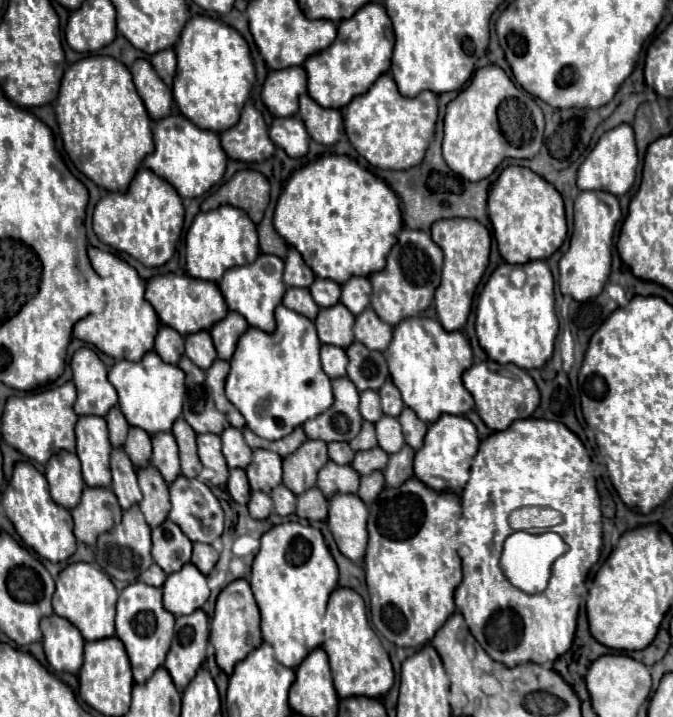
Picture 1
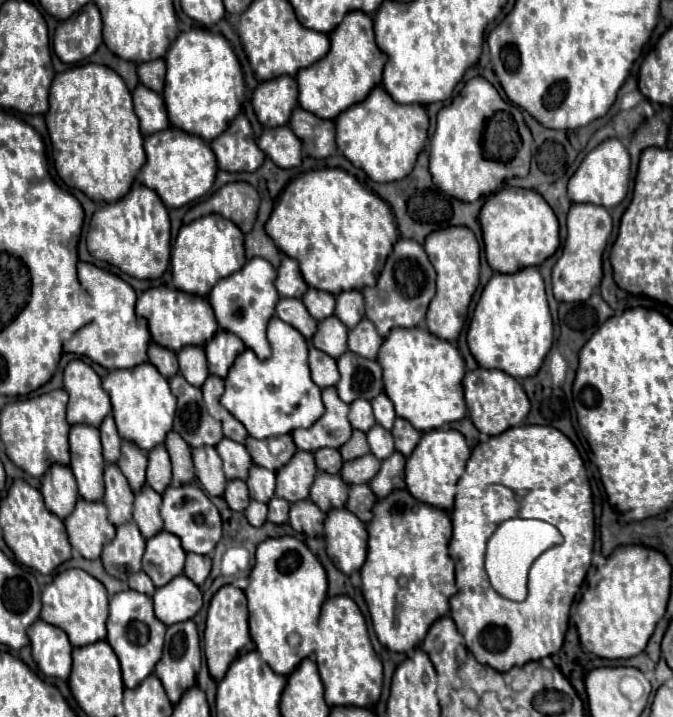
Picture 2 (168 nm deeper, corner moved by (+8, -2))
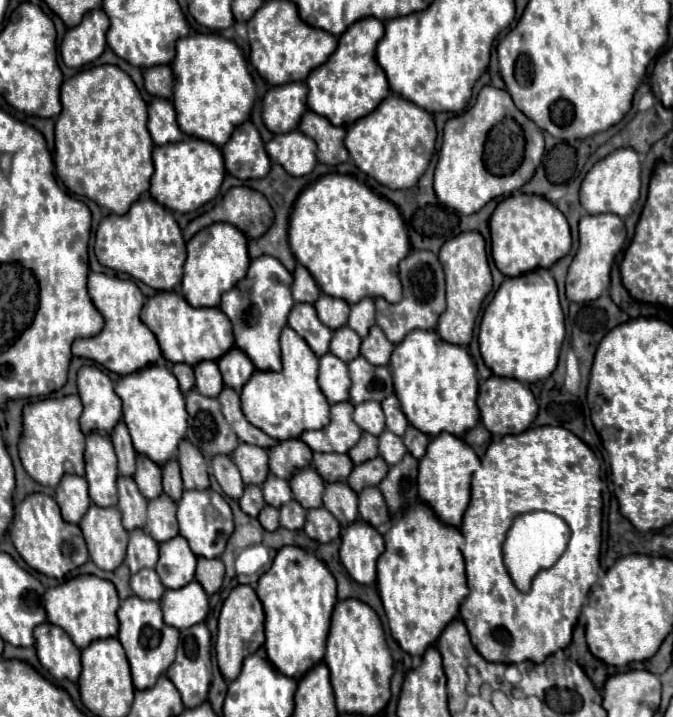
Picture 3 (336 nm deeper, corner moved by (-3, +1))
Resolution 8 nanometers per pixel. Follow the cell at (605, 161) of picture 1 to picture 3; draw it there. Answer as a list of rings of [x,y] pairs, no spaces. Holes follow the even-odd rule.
[[[630,147],[616,149],[608,157],[600,159],[584,177],[580,189],[580,205],[588,215],[598,215],[608,211],[624,219],[632,213],[638,197],[640,197],[640,155]]]

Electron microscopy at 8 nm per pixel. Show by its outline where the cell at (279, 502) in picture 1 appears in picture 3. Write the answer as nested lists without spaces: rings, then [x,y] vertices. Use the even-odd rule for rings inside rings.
[[[290,501],[284,507],[280,507],[280,525],[284,529],[290,531],[298,531],[302,529],[306,523],[306,509],[302,509],[302,505],[298,501]]]

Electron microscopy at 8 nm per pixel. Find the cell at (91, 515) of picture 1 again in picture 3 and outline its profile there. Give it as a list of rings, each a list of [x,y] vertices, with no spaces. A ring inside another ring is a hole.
[[[90,505],[80,521],[80,529],[96,567],[102,571],[114,571],[124,561],[128,531],[122,527],[120,511],[116,507]]]

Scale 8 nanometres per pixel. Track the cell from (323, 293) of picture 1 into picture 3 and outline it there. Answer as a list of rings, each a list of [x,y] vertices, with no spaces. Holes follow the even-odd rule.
[[[320,295],[320,299],[314,303],[316,307],[316,313],[318,313],[318,319],[330,327],[332,331],[340,329],[346,325],[348,321],[348,303],[342,301],[342,299],[334,299],[334,297],[328,297],[328,295]]]

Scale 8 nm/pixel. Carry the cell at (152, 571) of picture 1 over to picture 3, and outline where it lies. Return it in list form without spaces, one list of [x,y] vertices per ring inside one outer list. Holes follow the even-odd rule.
[[[142,569],[136,575],[132,575],[130,587],[132,587],[132,595],[146,601],[160,601],[160,597],[166,591],[154,569]]]

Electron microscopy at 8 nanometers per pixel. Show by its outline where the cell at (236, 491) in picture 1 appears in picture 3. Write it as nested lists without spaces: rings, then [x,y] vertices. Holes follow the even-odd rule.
[[[248,485],[248,487],[244,489],[242,499],[240,499],[238,503],[240,503],[242,511],[244,511],[246,515],[252,515],[252,517],[258,517],[260,509],[266,505],[266,503],[264,503],[264,497],[262,497],[262,489],[256,487],[256,485]]]

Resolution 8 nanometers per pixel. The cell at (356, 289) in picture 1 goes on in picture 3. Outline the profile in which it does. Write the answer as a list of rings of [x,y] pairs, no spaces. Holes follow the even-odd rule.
[[[362,299],[356,305],[350,307],[350,317],[348,317],[348,327],[354,329],[360,337],[368,335],[370,327],[376,323],[376,313],[374,313],[374,299]]]

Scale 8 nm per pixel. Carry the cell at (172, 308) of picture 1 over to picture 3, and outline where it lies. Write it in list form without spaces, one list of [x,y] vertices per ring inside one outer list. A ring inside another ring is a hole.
[[[160,291],[154,297],[150,297],[142,307],[140,319],[156,335],[164,359],[172,365],[188,363],[194,367],[196,363],[208,359],[216,361],[220,359],[220,355],[226,355],[234,347],[232,327],[228,323],[228,317],[218,307],[194,309],[176,291]]]

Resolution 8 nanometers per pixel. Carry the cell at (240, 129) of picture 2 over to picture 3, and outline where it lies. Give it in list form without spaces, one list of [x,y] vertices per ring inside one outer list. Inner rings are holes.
[[[252,121],[236,127],[236,131],[232,133],[232,143],[228,139],[222,151],[226,171],[238,179],[260,179],[270,171],[270,159]]]

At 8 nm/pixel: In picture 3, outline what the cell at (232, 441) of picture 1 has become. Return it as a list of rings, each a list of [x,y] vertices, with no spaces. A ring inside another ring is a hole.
[[[240,443],[232,455],[236,467],[240,469],[242,481],[246,485],[262,487],[264,479],[268,477],[268,451],[256,445]]]

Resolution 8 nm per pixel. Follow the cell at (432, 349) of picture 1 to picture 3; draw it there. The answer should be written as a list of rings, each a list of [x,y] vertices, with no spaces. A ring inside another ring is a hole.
[[[416,329],[394,347],[390,371],[394,379],[394,393],[406,419],[410,425],[420,427],[426,435],[436,437],[442,431],[448,431],[456,437],[464,437],[466,431],[478,425],[478,377],[476,365],[472,363],[466,347],[446,343],[436,331]]]

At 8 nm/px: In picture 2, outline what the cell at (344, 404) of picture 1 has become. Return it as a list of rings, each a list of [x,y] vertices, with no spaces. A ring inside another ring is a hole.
[[[333,386],[323,390],[323,406],[325,414],[309,428],[293,430],[293,440],[301,450],[315,452],[319,448],[341,448],[351,438],[349,424],[349,406],[337,398],[337,390]]]

